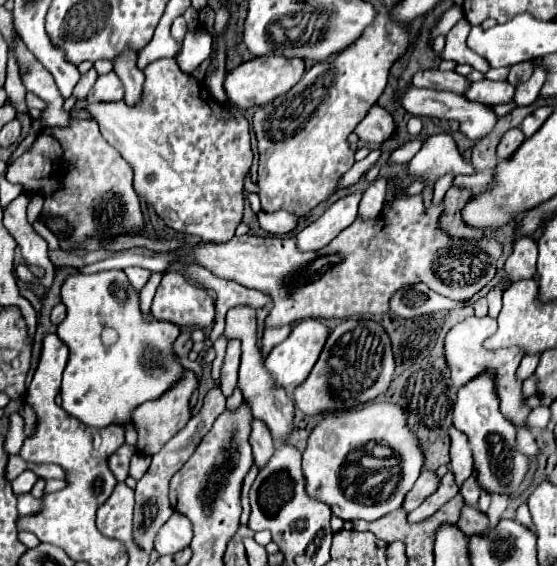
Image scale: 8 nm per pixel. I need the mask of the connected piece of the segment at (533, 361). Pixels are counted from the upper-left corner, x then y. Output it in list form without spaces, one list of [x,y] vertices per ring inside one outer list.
[[[541,353],[527,355],[527,357],[521,361],[521,365],[519,365],[519,377],[521,377],[521,379],[527,379],[527,377],[531,377],[531,375],[535,373],[535,367],[537,367],[537,363],[539,363],[539,355],[541,355]]]

